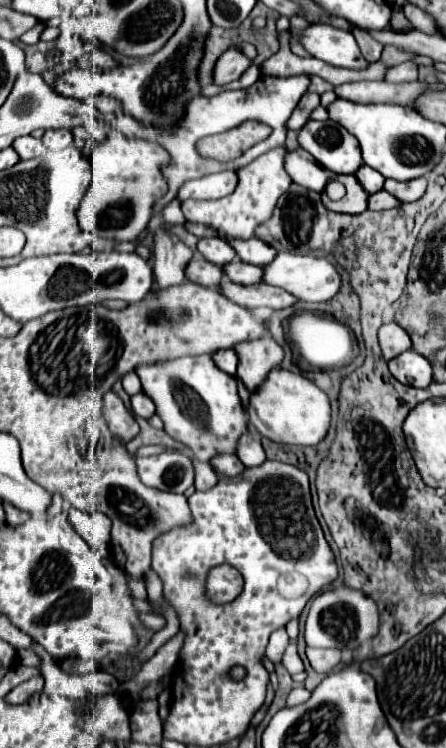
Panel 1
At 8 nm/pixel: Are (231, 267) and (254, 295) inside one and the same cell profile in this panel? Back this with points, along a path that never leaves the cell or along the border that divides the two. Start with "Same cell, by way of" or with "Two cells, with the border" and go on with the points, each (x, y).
Two cells, with the border (225, 277), (228, 277), (232, 282), (235, 282), (236, 284), (242, 286), (258, 285), (259, 283), (262, 283)

